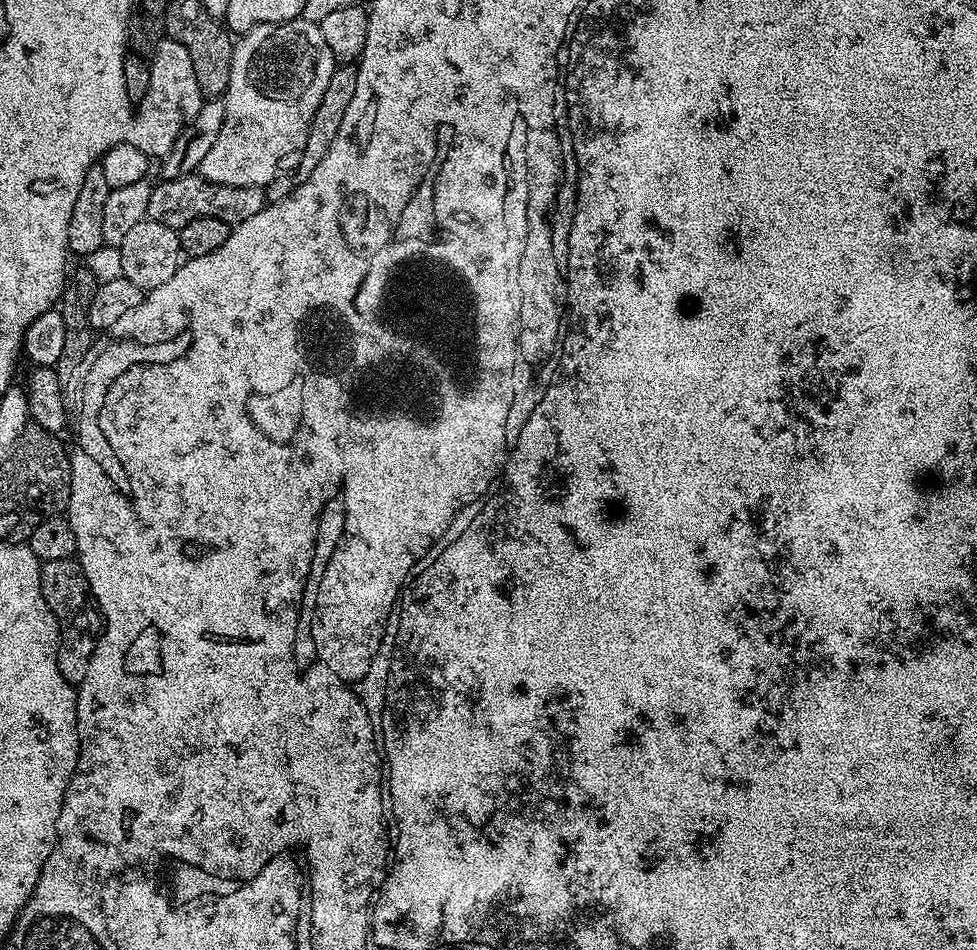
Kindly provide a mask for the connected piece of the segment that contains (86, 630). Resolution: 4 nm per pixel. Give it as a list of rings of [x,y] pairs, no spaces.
[[[79,560],[43,561],[40,565],[40,589],[42,598],[46,598],[46,606],[50,606],[60,626],[60,645],[56,651],[58,670],[62,670],[62,678],[66,678],[66,682],[79,686],[82,678],[86,678],[86,670],[90,670],[90,658],[102,631],[100,610],[92,599],[92,591],[88,589],[88,579]]]

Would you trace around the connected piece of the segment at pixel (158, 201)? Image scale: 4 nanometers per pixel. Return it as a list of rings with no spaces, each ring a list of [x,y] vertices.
[[[199,174],[182,176],[179,180],[161,179],[153,187],[150,194],[150,206],[147,217],[154,222],[162,222],[163,225],[179,229],[186,226],[186,222],[194,222],[194,218],[209,216],[218,218],[230,226],[246,222],[246,218],[254,218],[258,210],[262,210],[266,203],[264,188],[254,186],[222,186],[204,179]]]

